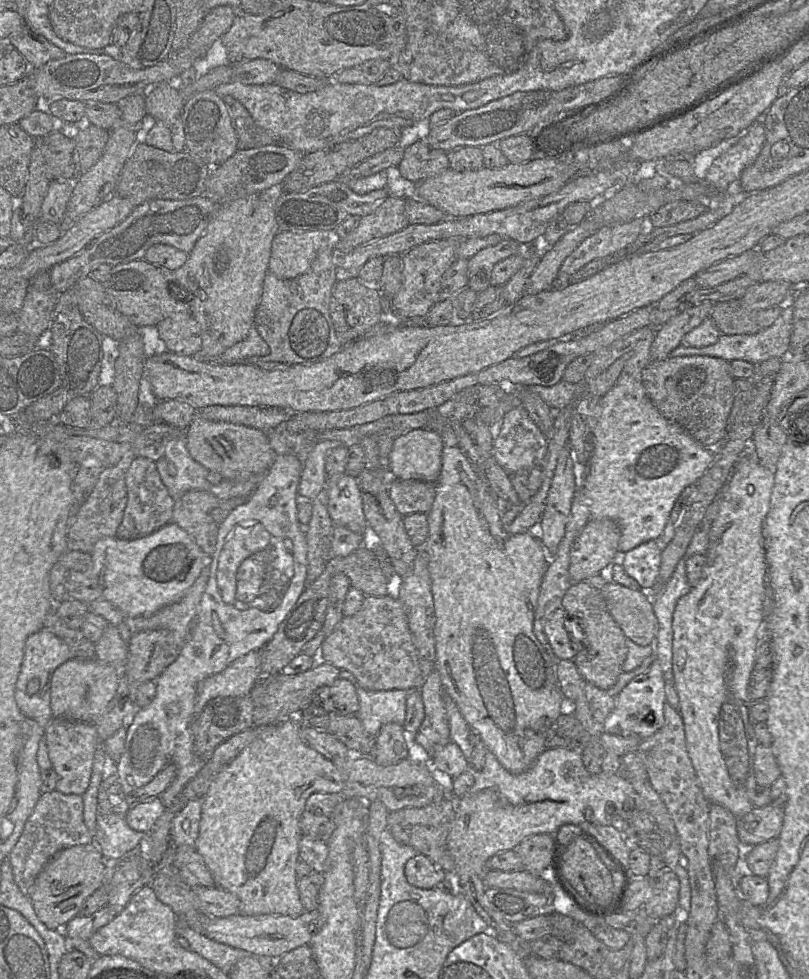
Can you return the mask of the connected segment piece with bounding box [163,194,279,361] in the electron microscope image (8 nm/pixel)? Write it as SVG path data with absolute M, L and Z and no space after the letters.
M253 194L230 202L220 202L185 264L176 270L163 270L165 278L170 282L171 295L181 302L189 303L191 315L201 327L200 357L206 361L219 361L219 356L245 339L255 325L263 281L268 273L272 241L278 232L274 202L265 194Z

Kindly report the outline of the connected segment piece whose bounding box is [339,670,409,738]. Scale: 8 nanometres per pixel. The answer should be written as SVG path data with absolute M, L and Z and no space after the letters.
M346 670L340 671L339 678L348 680L354 686L359 700L359 709L355 716L370 736L375 738L381 727L387 723L403 726L408 691L363 689L355 677Z

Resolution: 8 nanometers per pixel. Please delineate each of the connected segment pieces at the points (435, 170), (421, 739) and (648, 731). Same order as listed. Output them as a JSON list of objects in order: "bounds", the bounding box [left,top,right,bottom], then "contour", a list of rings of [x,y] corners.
[{"bounds":[398,140,448,183],"contour":[[[425,140],[405,147],[403,158],[398,165],[401,175],[415,183],[438,175],[448,168],[447,152],[430,147]]]},{"bounds":[414,669,451,758],"contour":[[[436,669],[431,671],[419,691],[424,705],[424,718],[414,735],[414,741],[421,745],[431,758],[438,748],[451,741],[445,692]]]},{"bounds":[608,660,665,740],"contour":[[[655,660],[648,671],[633,678],[615,697],[614,709],[608,720],[622,731],[635,733],[641,740],[653,736],[665,723],[665,679],[661,666]]]}]

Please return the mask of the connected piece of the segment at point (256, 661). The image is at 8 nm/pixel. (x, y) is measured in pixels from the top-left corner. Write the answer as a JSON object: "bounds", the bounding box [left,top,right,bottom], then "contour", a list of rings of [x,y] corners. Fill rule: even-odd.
{"bounds":[194,650,261,713],"contour":[[[261,650],[251,651],[229,664],[224,670],[201,680],[197,685],[194,711],[200,713],[206,703],[216,697],[240,697],[246,695],[260,680]]]}

